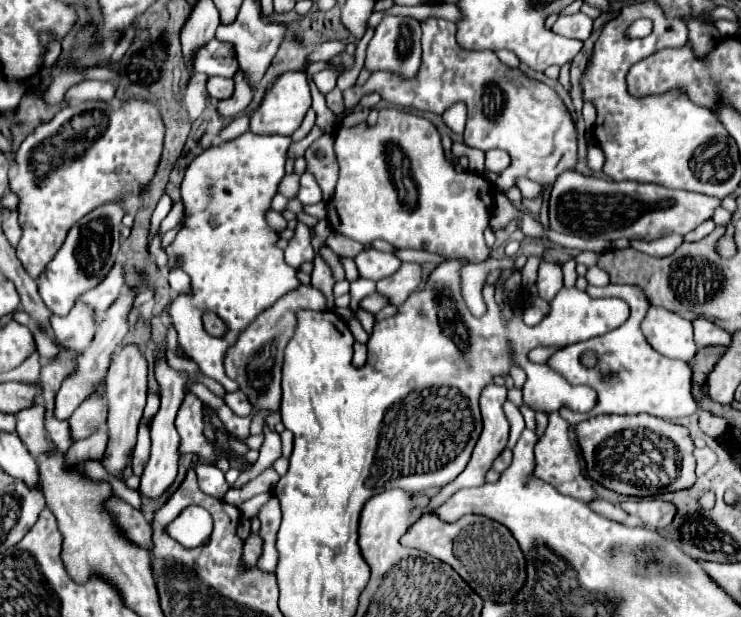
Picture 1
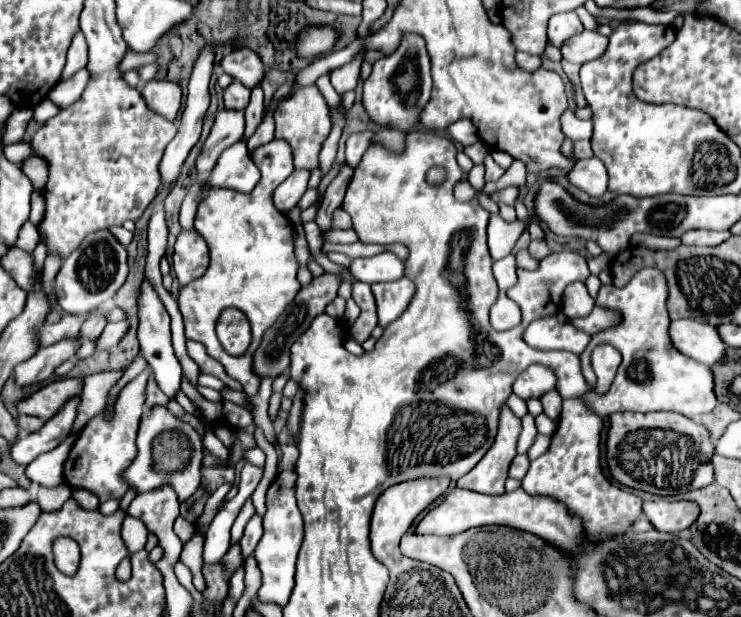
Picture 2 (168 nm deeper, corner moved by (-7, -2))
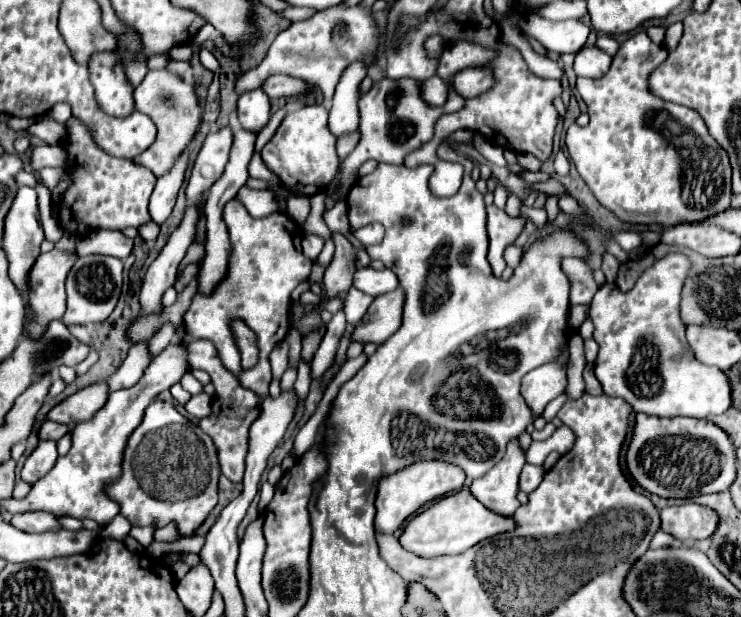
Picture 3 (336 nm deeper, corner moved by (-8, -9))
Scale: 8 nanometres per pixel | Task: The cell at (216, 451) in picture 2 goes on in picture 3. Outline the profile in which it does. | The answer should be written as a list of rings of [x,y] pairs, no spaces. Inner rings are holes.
[[[200,392],[200,394],[192,396],[192,398],[184,404],[184,408],[186,408],[194,418],[204,418],[204,416],[208,416],[208,412],[210,412],[210,404],[212,404],[212,398],[210,398],[208,394]]]

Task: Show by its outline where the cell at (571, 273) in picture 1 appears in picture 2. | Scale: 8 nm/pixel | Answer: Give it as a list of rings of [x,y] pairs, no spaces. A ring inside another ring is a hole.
[[[577,281],[577,283],[571,283],[571,285],[565,287],[561,311],[567,315],[567,319],[589,315],[593,305],[595,305],[595,301],[589,297],[589,293],[585,289],[585,283]]]

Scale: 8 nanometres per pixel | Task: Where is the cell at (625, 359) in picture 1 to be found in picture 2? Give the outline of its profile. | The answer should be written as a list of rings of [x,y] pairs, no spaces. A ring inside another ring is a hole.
[[[641,269],[625,287],[603,285],[599,289],[595,303],[607,309],[617,309],[623,315],[621,327],[593,335],[585,351],[579,355],[581,373],[589,385],[589,391],[585,391],[579,399],[585,401],[587,407],[599,417],[609,417],[617,411],[675,411],[697,421],[717,405],[711,369],[707,365],[699,365],[697,361],[691,361],[689,357],[683,357],[667,337],[667,325],[671,323],[671,319],[667,315],[665,299],[667,283],[659,269]],[[599,343],[613,345],[623,357],[611,389],[603,395],[595,393],[595,375],[589,365],[589,351],[593,351],[593,347]]]

